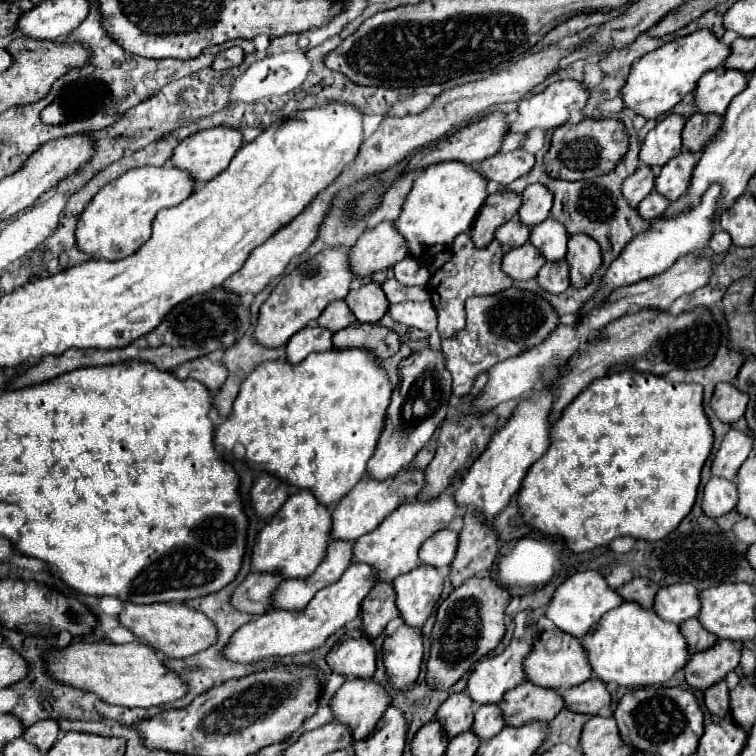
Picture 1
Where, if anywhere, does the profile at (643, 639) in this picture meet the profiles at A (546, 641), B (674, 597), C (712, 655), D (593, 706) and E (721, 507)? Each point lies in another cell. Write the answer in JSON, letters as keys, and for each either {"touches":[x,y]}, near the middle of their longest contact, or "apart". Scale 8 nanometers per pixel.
{"A":{"touches":[588,657]},"B":{"touches":[663,618]},"C":{"touches":[687,662]},"D":{"touches":[602,680]},"E":"apart"}

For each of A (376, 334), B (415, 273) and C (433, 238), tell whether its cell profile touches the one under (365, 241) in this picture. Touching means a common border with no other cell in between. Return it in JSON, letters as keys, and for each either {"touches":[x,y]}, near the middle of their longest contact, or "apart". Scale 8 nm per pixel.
{"A":"apart","B":{"touches":[399,260]},"C":{"touches":[402,237]}}

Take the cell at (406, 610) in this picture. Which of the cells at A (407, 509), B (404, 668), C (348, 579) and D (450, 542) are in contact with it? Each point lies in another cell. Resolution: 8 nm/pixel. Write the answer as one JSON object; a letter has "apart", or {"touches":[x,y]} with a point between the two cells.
{"A":{"touches":[405,572]},"B":{"touches":[412,626]},"C":"apart","D":{"touches":[432,565]}}

